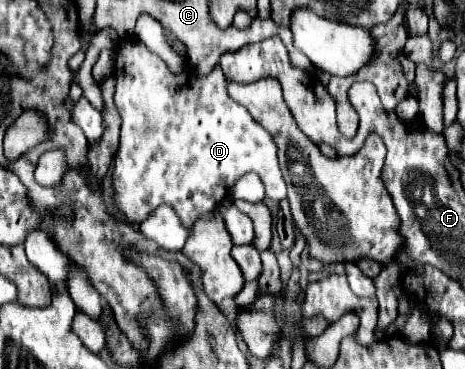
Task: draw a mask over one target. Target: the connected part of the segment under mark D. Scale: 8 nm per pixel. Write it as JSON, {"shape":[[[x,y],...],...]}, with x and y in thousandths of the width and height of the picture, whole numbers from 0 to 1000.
{"shape":[[[273,108],[265,130],[252,130],[247,141],[247,211],[252,211],[252,244],[247,244],[247,282],[256,293],[256,309],[260,309],[260,385],[256,385],[256,407],[252,407],[252,423],[247,423],[247,466],[243,466],[243,504],[247,504],[247,558],[252,569],[282,602],[308,602],[342,553],[363,553],[381,569],[389,602],[406,618],[424,602],[424,591],[432,591],[437,580],[449,580],[462,569],[462,558],[475,553],[475,542],[492,526],[492,509],[531,466],[548,466],[561,493],[570,499],[570,520],[574,520],[574,537],[591,542],[591,547],[604,547],[613,531],[617,531],[617,509],[613,509],[613,488],[609,488],[609,472],[604,472],[604,455],[600,455],[600,439],[596,439],[596,396],[583,374],[583,363],[557,341],[540,314],[535,304],[514,287],[510,276],[501,276],[492,260],[488,260],[488,238],[484,238],[484,206],[471,184],[462,184],[454,201],[445,206],[419,206],[415,195],[394,195],[385,206],[368,201],[359,173],[329,141],[316,136],[316,125],[299,108]]]}

